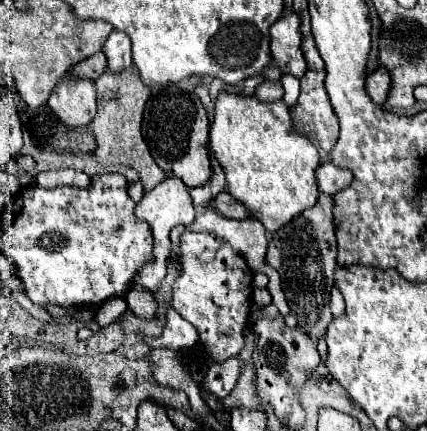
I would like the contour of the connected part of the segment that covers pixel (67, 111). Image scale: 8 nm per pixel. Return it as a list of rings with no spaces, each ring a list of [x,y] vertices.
[[[63,77],[55,85],[47,105],[67,129],[87,127],[97,111],[95,95],[93,81],[71,81]]]

